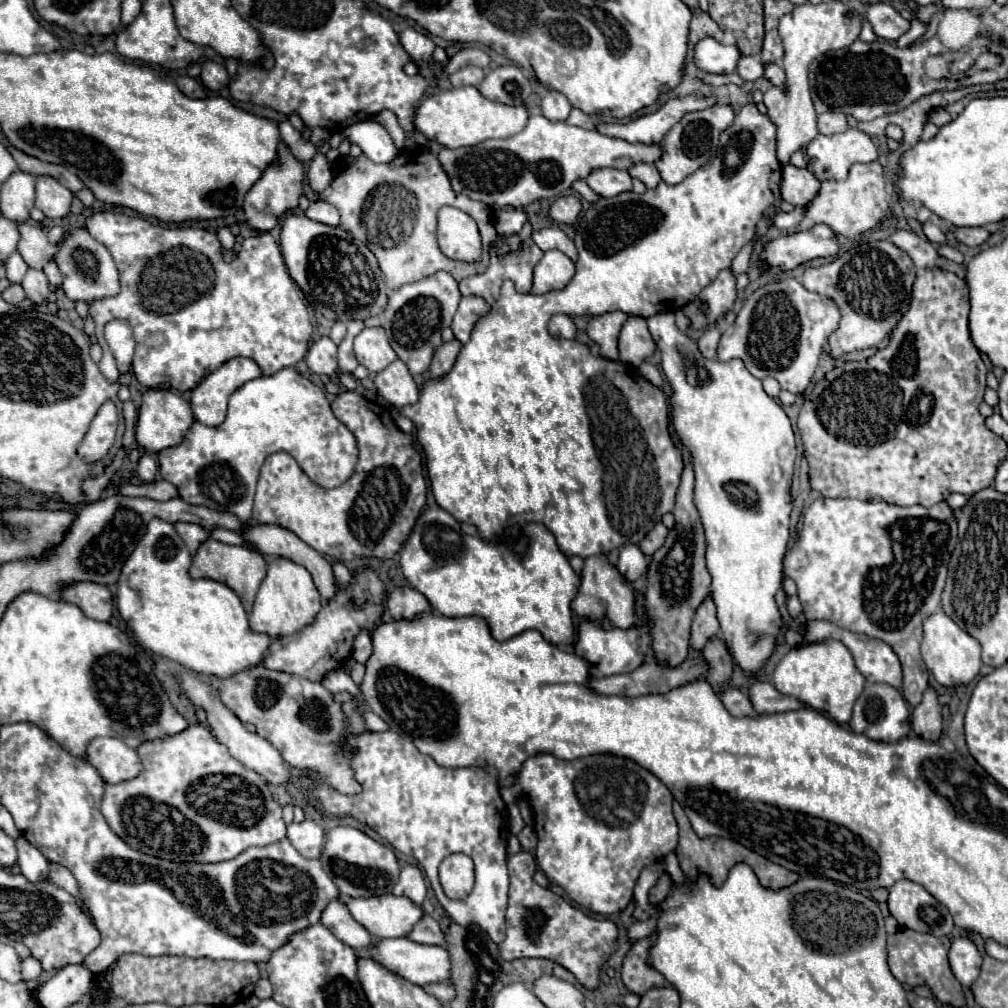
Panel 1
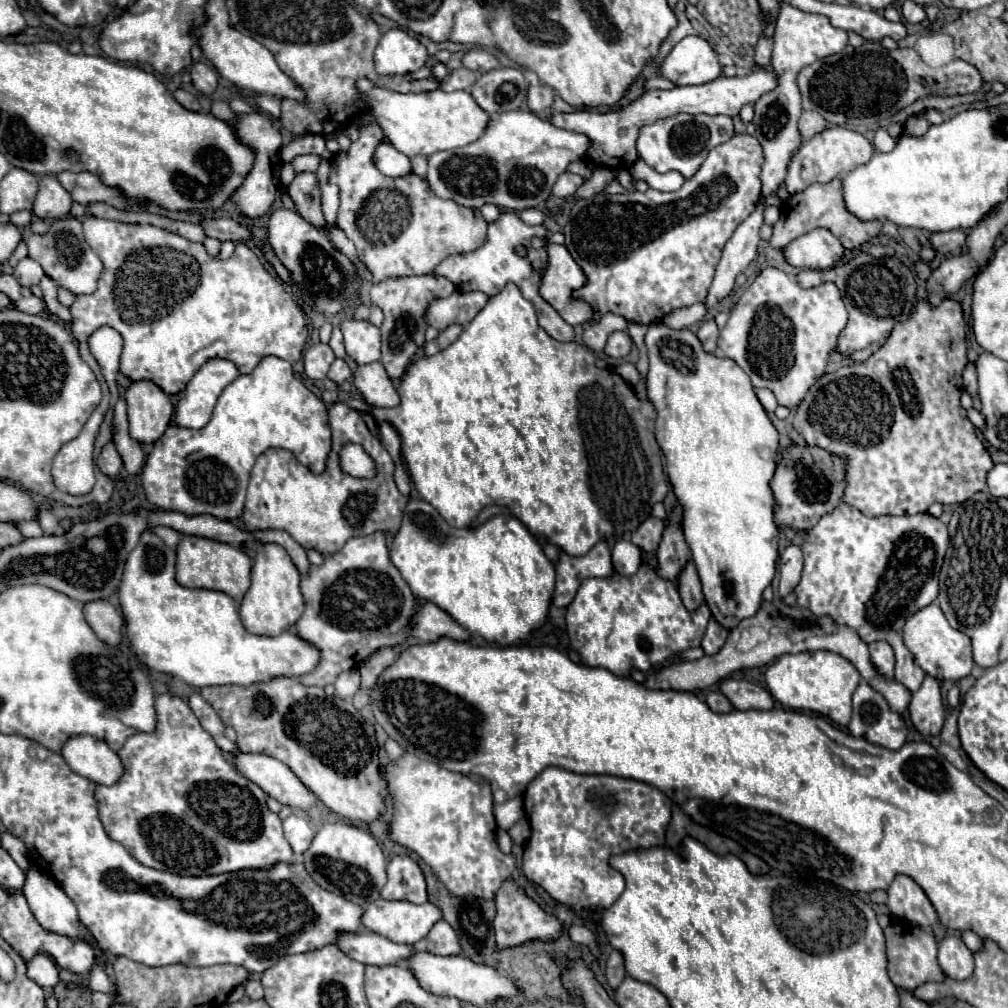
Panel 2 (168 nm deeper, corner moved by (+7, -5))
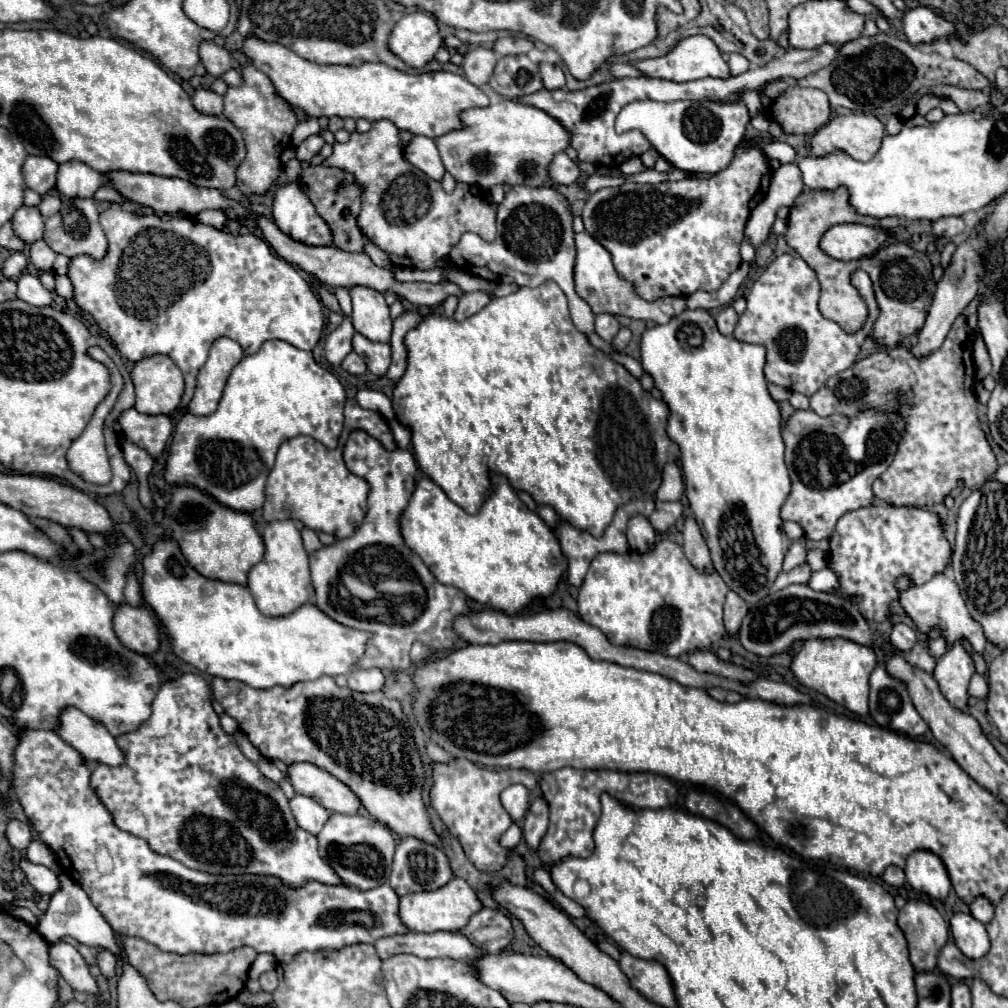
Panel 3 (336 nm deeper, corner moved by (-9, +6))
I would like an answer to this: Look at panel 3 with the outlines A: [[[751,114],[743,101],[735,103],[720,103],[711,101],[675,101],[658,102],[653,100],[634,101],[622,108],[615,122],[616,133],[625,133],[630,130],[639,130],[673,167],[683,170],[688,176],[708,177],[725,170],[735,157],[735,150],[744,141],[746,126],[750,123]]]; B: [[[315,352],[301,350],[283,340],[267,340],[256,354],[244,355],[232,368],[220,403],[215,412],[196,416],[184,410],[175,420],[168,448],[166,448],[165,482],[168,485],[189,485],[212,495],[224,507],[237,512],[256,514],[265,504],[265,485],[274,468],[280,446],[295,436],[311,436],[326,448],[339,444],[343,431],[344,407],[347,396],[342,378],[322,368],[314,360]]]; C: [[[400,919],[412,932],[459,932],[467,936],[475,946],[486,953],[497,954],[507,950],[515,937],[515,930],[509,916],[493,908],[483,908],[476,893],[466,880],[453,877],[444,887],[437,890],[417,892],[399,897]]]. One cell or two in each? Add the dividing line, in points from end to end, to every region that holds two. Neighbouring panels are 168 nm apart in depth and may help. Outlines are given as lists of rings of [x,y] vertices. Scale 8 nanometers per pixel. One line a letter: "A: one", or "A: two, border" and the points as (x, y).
A: one
B: one
C: two, border (483, 908), (466, 925), (458, 930)

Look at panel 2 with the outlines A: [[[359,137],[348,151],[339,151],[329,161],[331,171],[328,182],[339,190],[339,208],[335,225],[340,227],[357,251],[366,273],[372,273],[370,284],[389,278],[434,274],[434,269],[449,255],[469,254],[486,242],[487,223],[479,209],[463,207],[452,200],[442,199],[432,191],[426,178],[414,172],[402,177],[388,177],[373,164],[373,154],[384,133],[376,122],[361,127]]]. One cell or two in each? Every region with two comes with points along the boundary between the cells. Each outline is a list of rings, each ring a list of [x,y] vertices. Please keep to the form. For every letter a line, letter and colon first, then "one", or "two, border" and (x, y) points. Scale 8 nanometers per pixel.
A: one

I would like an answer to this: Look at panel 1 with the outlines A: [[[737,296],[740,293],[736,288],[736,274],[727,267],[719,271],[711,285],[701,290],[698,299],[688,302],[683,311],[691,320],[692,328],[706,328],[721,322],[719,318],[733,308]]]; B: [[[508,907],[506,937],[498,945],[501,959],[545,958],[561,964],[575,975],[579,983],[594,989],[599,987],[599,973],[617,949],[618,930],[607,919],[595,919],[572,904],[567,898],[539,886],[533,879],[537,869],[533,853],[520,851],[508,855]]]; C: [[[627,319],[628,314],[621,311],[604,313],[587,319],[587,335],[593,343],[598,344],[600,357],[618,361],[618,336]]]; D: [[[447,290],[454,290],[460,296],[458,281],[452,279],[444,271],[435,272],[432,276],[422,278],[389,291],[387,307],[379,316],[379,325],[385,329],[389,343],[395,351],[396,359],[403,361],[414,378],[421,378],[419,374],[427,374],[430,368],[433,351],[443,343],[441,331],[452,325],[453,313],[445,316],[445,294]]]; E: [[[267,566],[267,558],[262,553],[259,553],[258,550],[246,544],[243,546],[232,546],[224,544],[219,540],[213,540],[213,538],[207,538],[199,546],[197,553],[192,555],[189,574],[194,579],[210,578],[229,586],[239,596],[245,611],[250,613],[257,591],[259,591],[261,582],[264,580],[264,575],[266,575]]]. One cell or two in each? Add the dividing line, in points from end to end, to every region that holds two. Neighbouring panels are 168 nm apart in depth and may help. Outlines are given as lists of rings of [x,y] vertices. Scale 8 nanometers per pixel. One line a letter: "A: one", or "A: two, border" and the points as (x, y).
A: one
B: one
C: one
D: one
E: one

